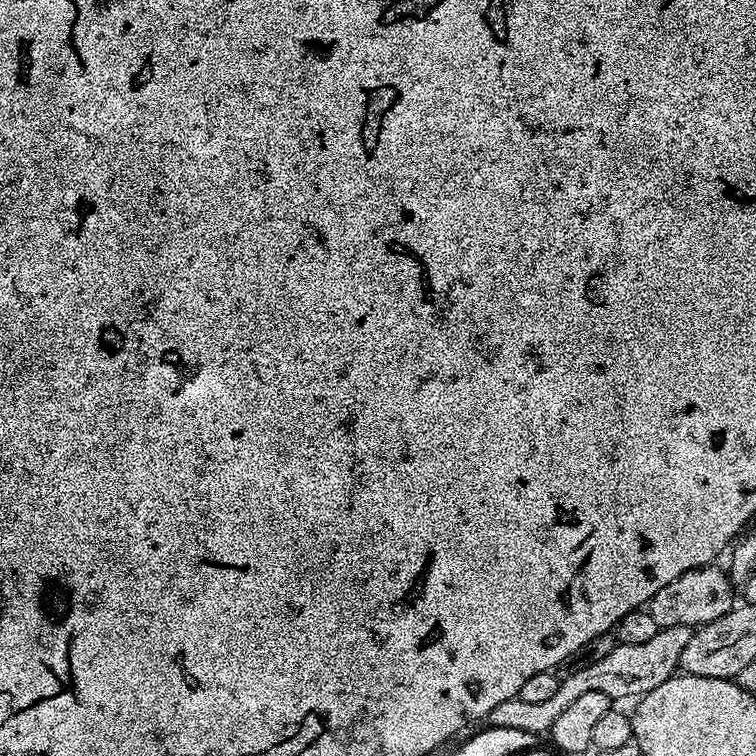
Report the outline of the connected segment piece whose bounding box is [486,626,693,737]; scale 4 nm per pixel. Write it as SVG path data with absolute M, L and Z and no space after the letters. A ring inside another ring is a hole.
M674 626L673 628L661 628L646 642L634 642L633 644L613 643L613 648L605 656L576 668L567 677L561 679L558 690L550 698L543 702L522 702L521 700L507 700L499 706L494 706L486 717L489 728L509 727L510 730L529 731L539 737L541 734L551 733L554 722L558 722L567 708L570 707L581 694L606 694L614 702L620 700L631 701L654 690L654 686L662 686L671 676L677 675L682 650L686 650L686 642L690 642L693 629L686 626Z

